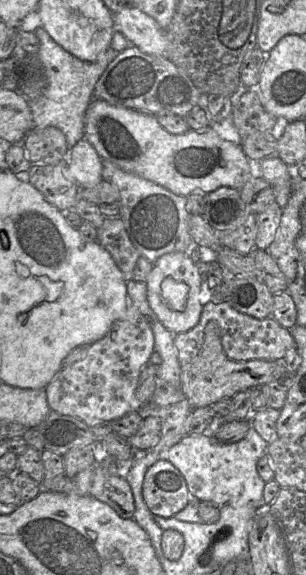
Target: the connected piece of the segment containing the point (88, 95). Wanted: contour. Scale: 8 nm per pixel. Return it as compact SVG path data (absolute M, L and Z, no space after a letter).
M43 27L35 31L40 47L37 53L47 77L43 94L30 103L32 129L53 126L63 132L69 150L85 138L85 114L94 99L94 89L109 63L120 53L111 48L93 62L82 61L58 45Z

